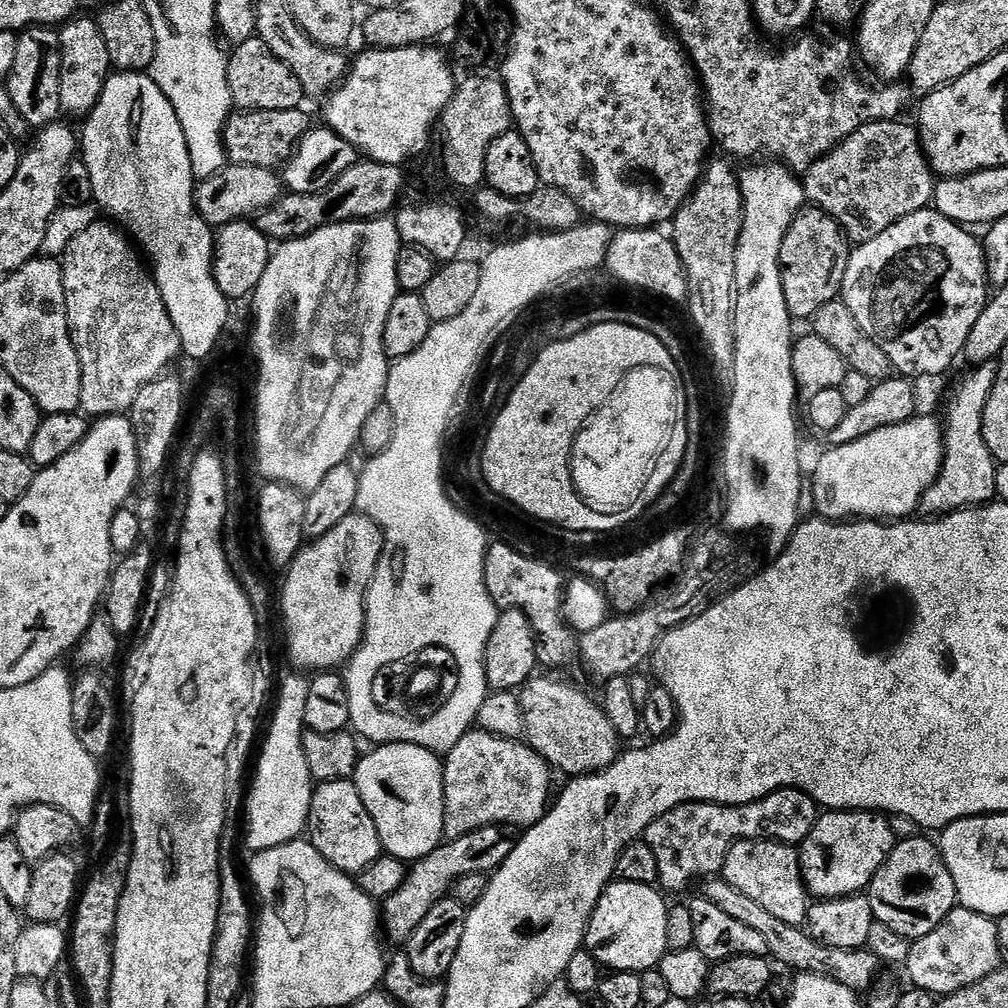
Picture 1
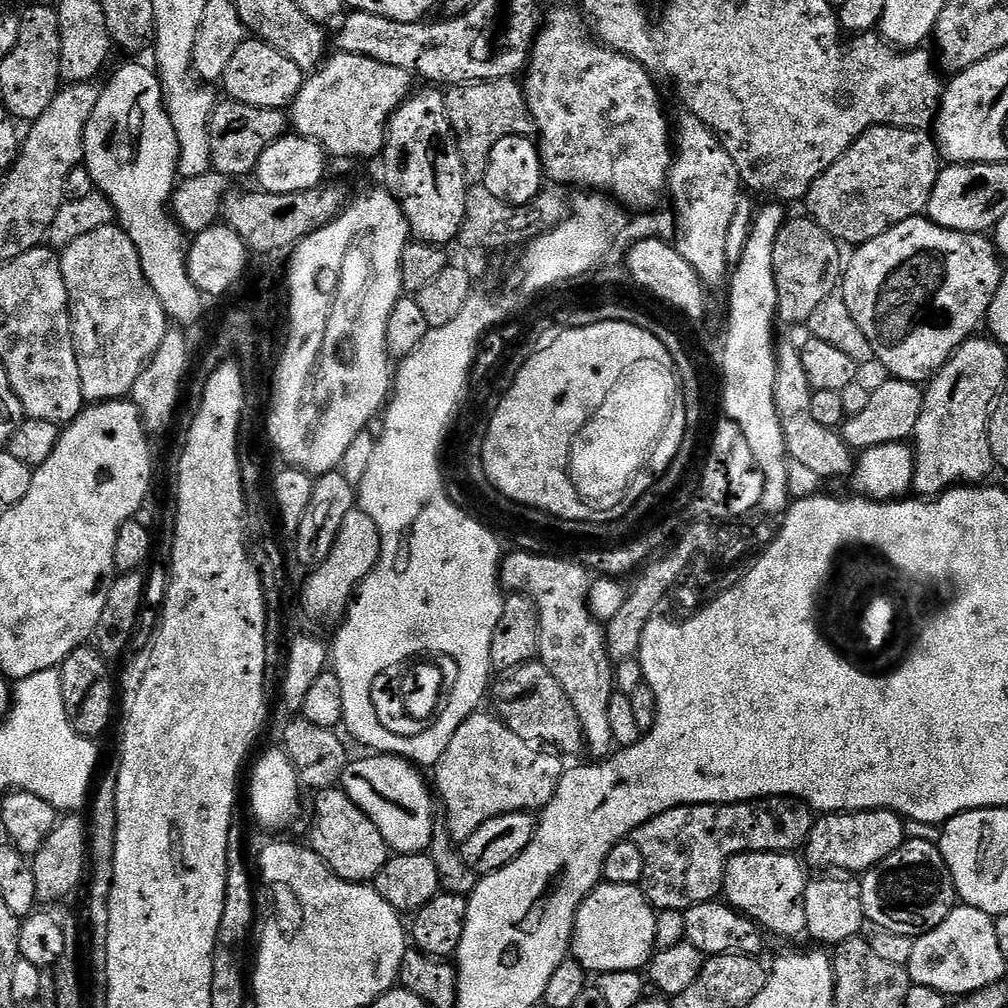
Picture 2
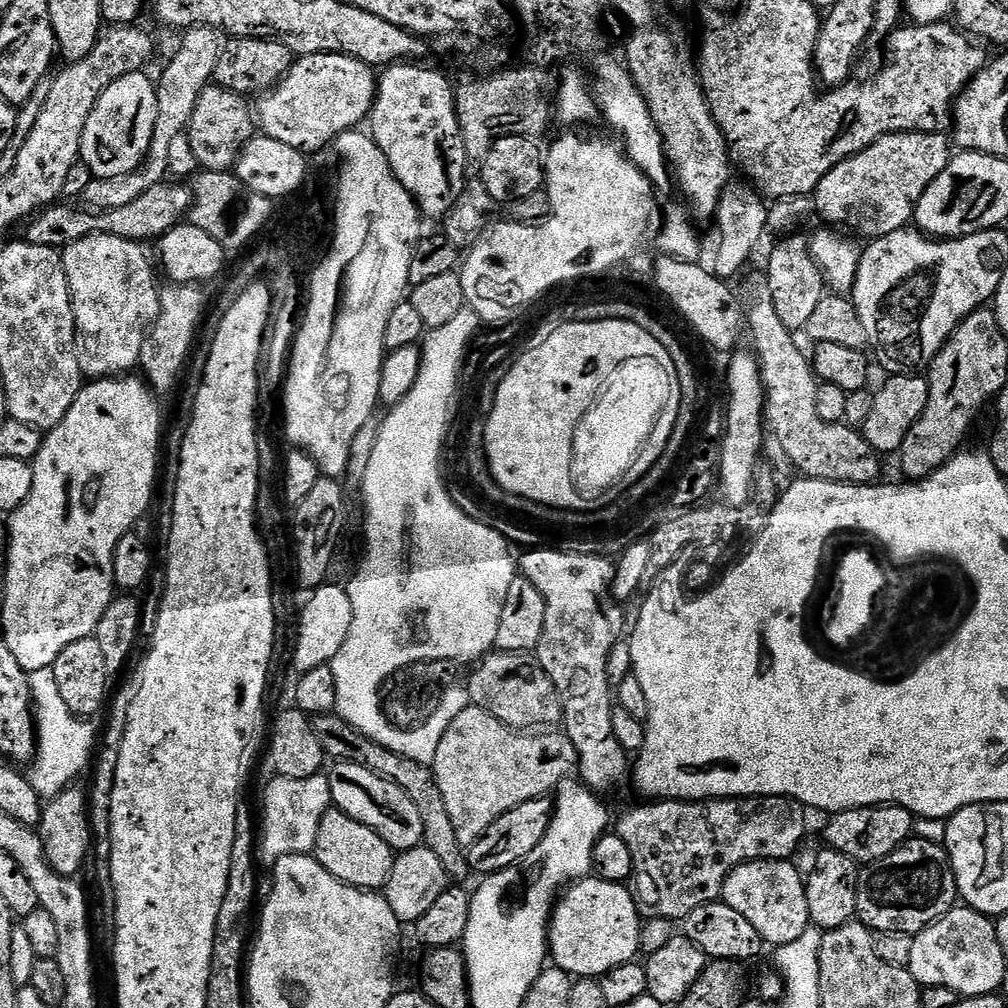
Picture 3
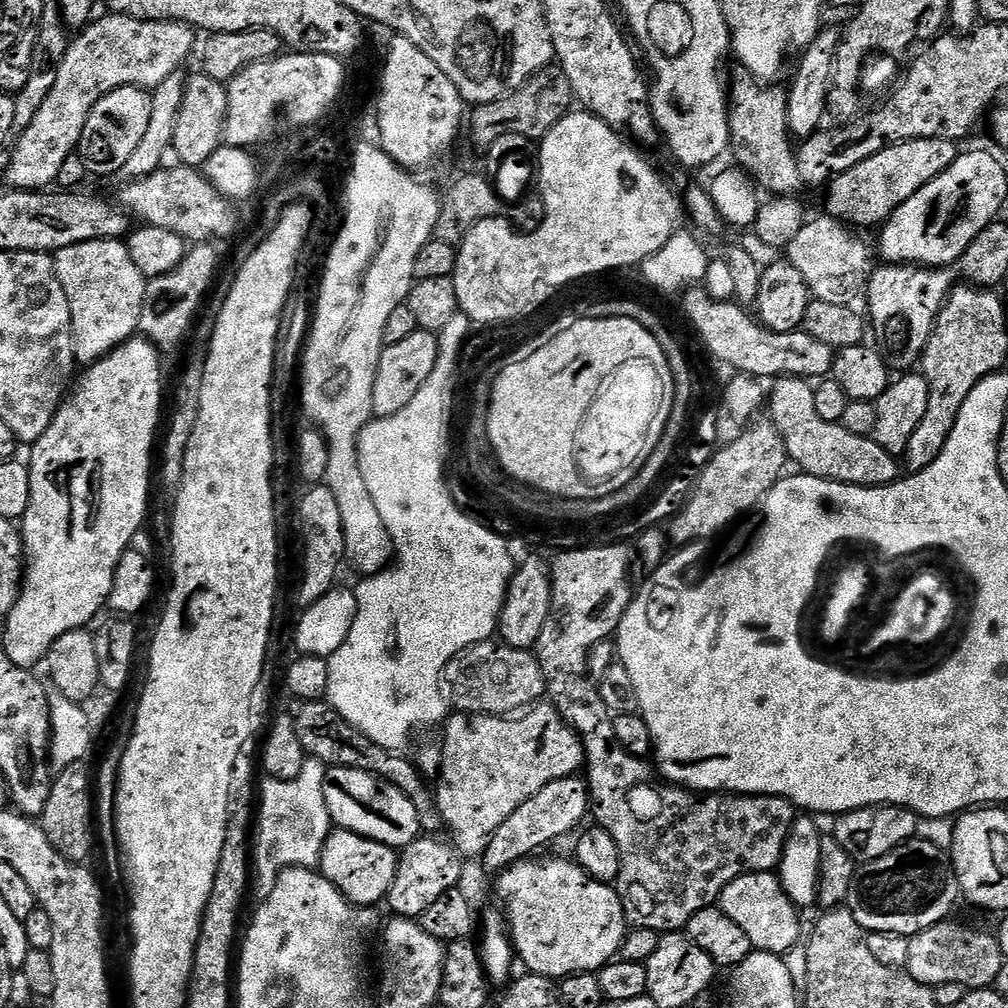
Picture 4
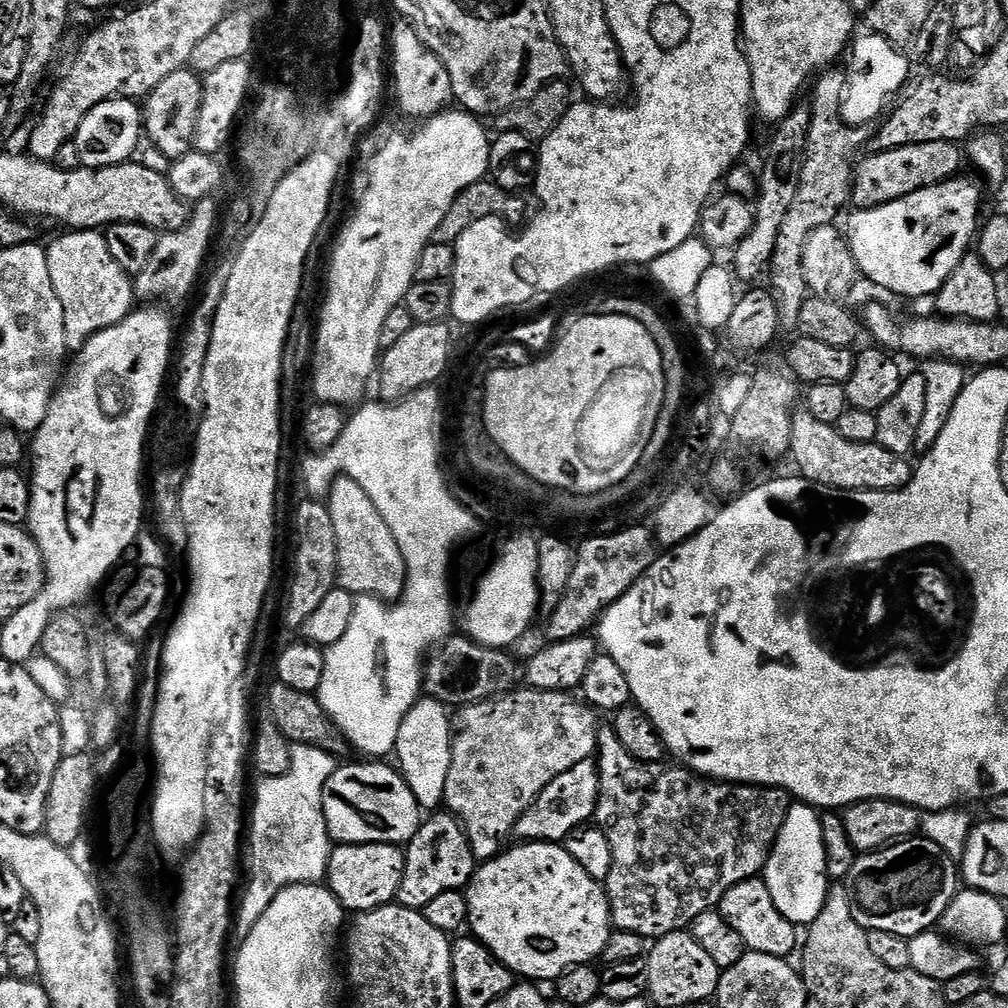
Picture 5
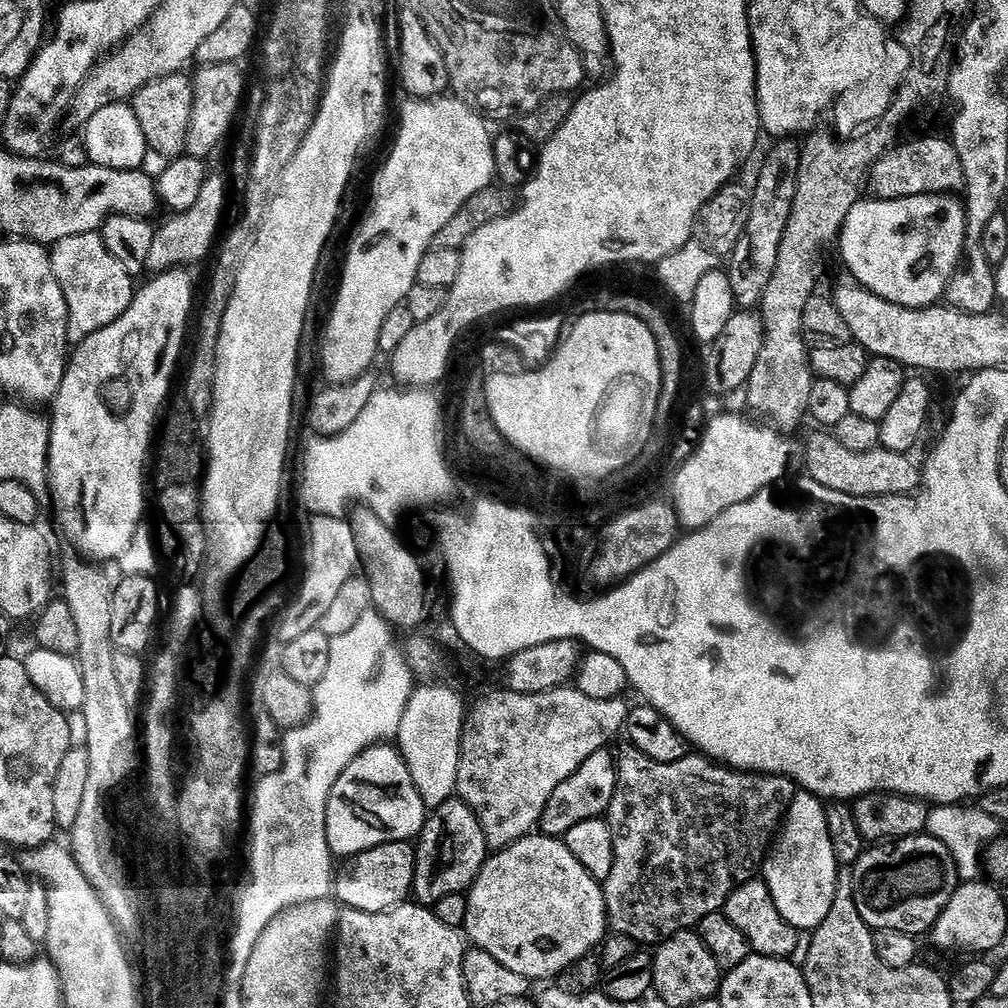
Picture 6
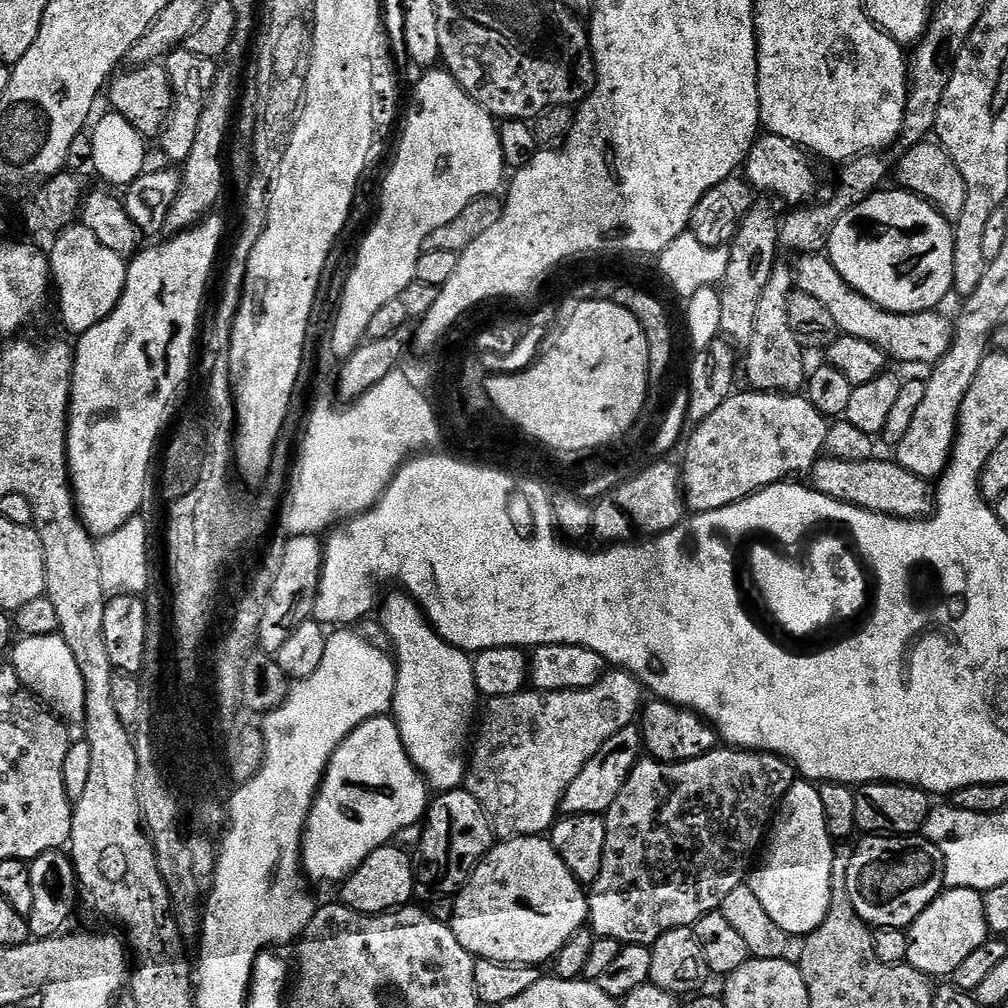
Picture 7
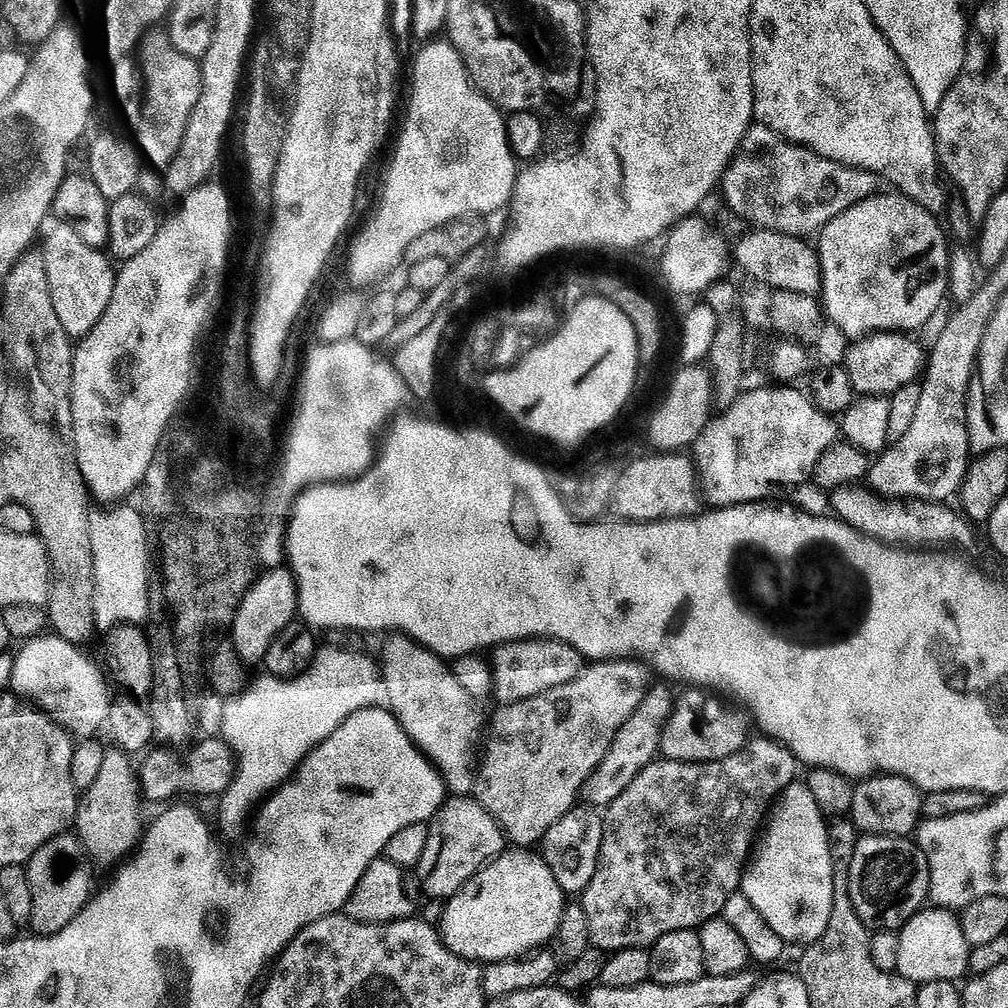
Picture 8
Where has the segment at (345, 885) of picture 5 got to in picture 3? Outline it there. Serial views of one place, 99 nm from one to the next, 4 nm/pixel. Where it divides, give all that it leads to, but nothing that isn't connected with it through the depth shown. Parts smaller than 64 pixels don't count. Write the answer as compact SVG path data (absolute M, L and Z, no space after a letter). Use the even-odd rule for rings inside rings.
M332 806L322 818L322 826L318 826L314 855L323 868L334 874L334 878L355 888L380 890L390 878L394 849L373 828Z

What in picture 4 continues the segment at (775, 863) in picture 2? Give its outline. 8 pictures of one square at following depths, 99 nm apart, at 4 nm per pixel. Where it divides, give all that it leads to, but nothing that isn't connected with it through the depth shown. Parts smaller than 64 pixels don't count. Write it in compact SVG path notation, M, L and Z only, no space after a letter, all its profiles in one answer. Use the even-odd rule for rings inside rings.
M775 871L751 872L734 878L734 882L730 882L730 886L722 890L718 907L726 914L726 918L730 918L745 931L746 938L750 938L755 951L768 951L770 954L783 957L801 943L801 909L797 908L795 902L786 894Z

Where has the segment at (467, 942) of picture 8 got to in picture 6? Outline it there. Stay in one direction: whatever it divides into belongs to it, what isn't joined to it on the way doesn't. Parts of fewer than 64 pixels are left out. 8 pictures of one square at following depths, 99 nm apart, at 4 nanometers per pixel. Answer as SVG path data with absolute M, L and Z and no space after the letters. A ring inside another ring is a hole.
M529 834L524 839L519 840L518 843L510 845L509 848L501 848L495 854L489 855L488 859L484 861L484 869L480 871L478 878L473 882L472 887L468 889L466 895L468 909L466 910L466 922L464 923L463 931L466 933L467 939L475 947L486 950L486 954L490 954L490 958L498 958L498 962L502 962L502 966L506 966L509 970L514 970L517 974L522 974L529 982L548 979L548 981L551 981L559 976L571 964L578 962L578 958L589 955L605 939L606 933L610 928L608 911L604 905L604 890L601 881L595 880L578 862L578 858L574 858L574 854L570 854L570 850L565 846L563 839L555 836Z

